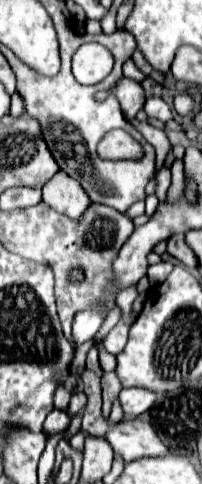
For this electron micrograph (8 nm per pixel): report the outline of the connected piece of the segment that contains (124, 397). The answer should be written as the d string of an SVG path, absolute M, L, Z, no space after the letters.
M122 388L118 400L126 416L140 416L148 408L152 408L156 400L156 392L150 392L146 388Z

